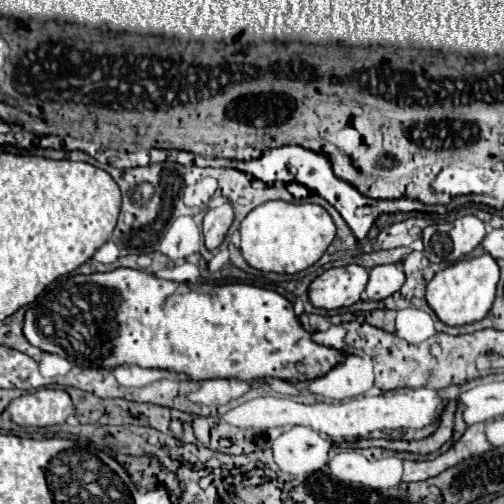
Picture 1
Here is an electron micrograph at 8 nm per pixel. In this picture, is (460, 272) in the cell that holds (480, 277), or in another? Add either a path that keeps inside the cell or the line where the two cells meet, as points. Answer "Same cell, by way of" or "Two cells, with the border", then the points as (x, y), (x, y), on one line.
Same cell, by way of (471, 267)

